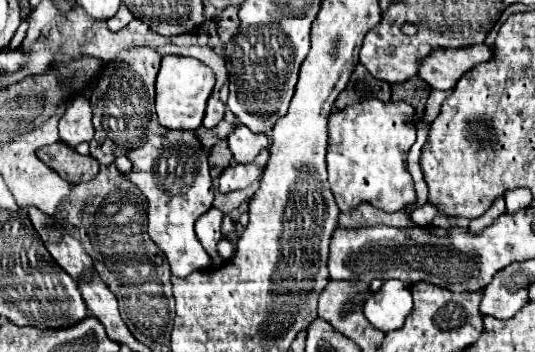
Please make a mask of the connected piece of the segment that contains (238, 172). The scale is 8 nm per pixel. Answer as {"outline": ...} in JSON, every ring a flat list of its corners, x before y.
{"outline":[[269,147,263,149,263,153,259,153,259,157,255,157,255,161,251,161,247,165,231,161,231,165,219,177,219,189,223,193,229,193,235,189,249,187,255,179,261,177,267,161,269,161]]}

